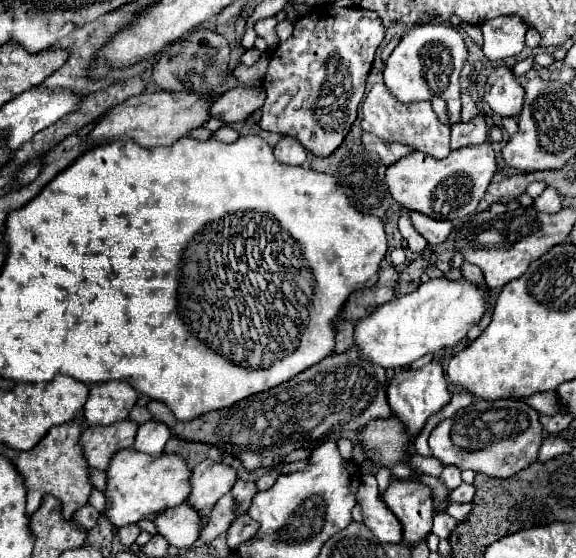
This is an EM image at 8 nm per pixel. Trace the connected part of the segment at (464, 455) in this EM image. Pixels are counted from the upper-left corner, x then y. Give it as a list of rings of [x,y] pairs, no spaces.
[[[474,398],[470,406],[460,408],[452,418],[442,420],[430,434],[430,450],[442,464],[454,464],[460,470],[484,472],[496,478],[508,478],[536,460],[542,442],[538,412],[522,400],[486,402]]]

